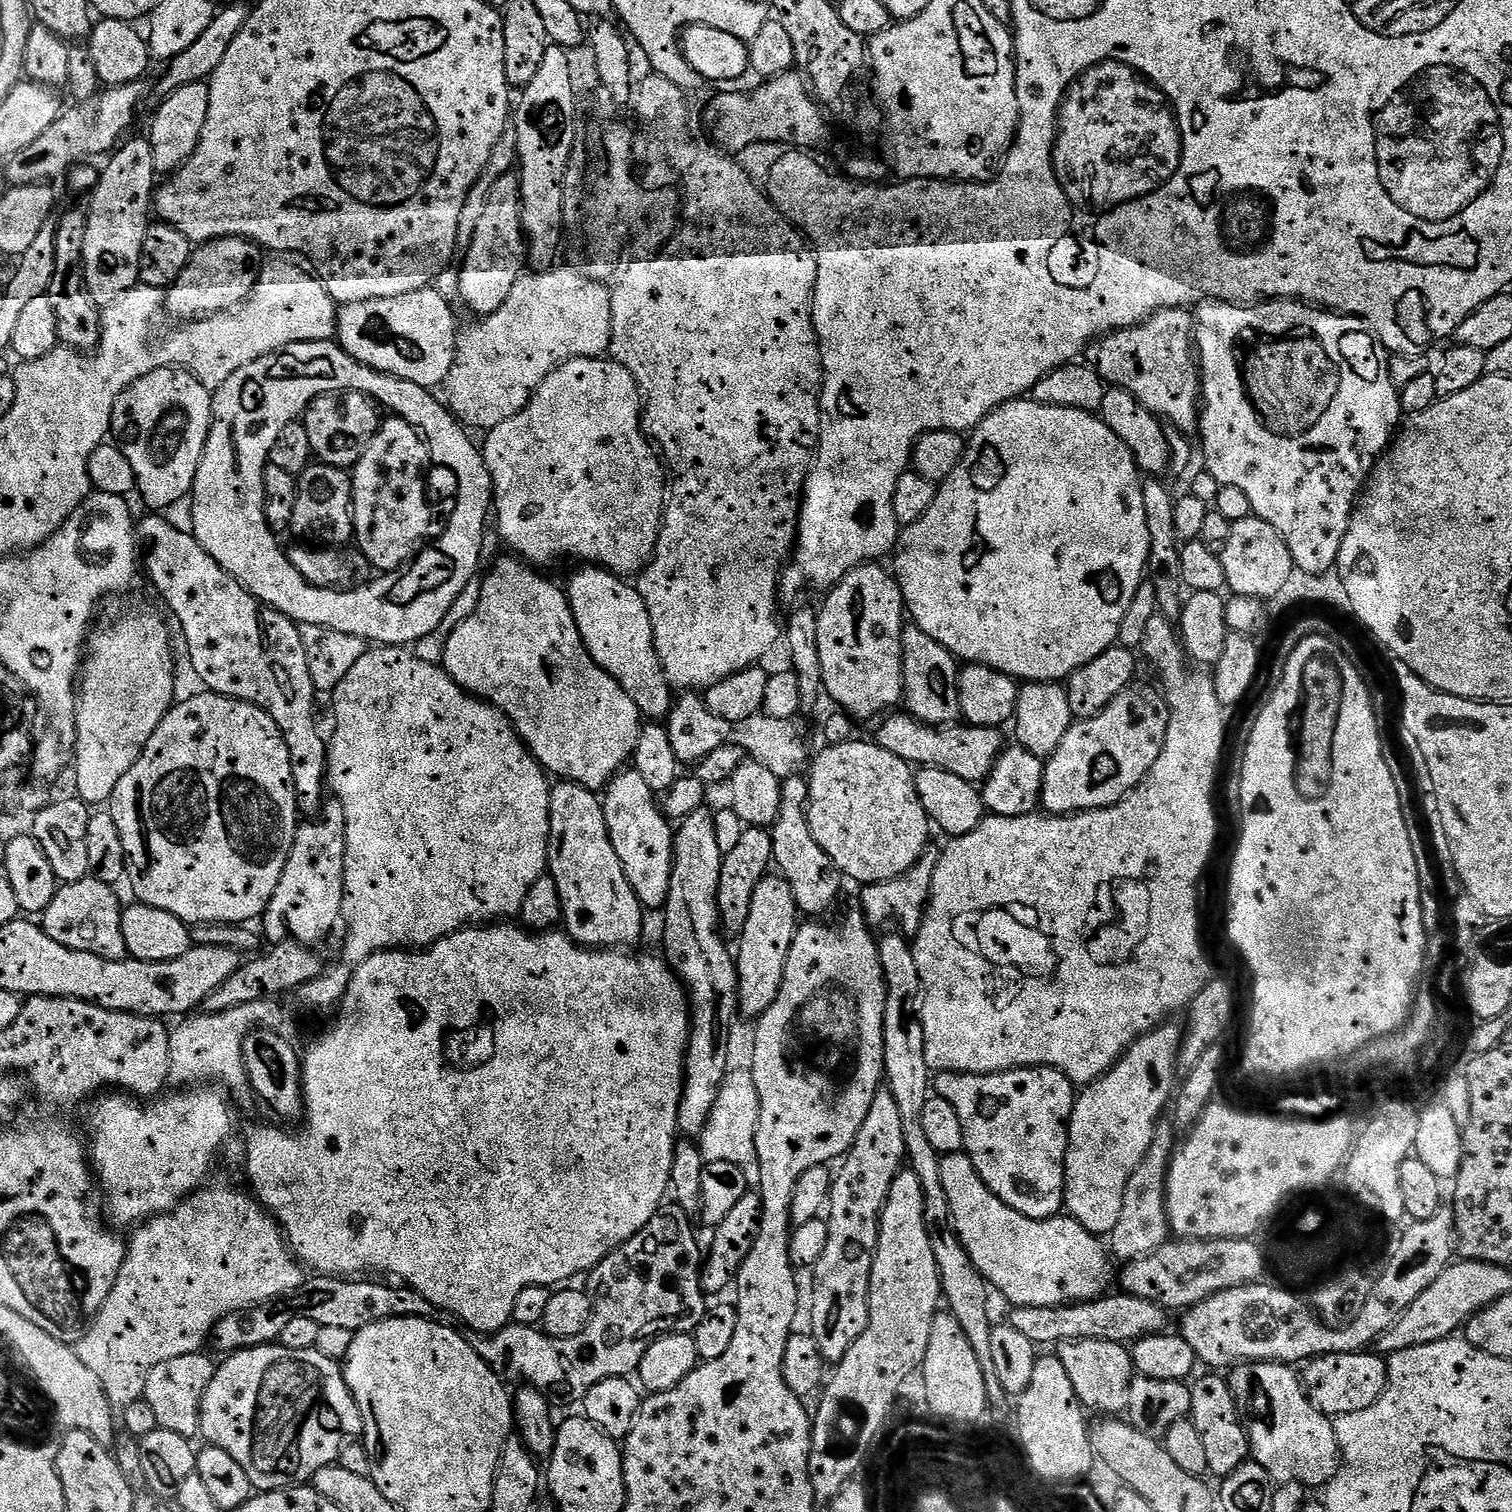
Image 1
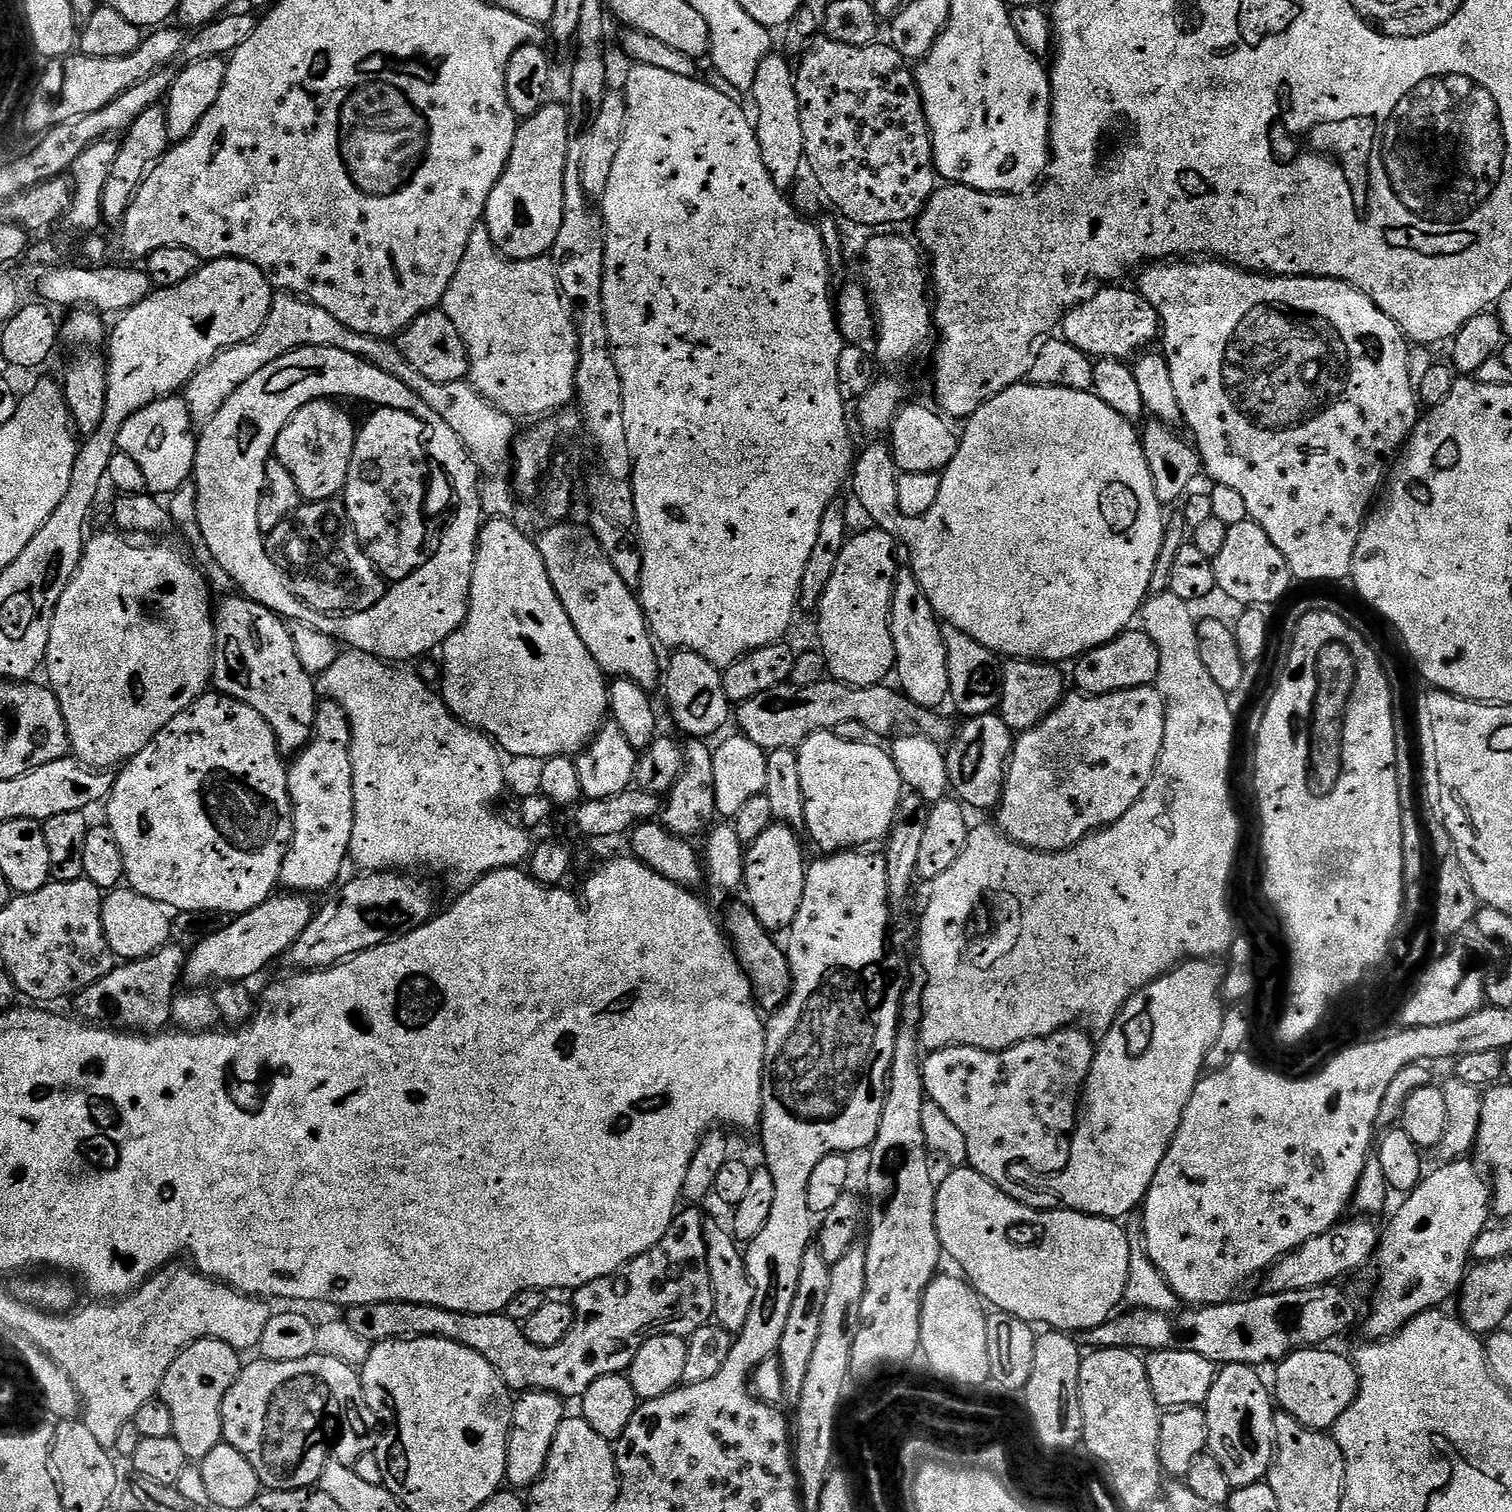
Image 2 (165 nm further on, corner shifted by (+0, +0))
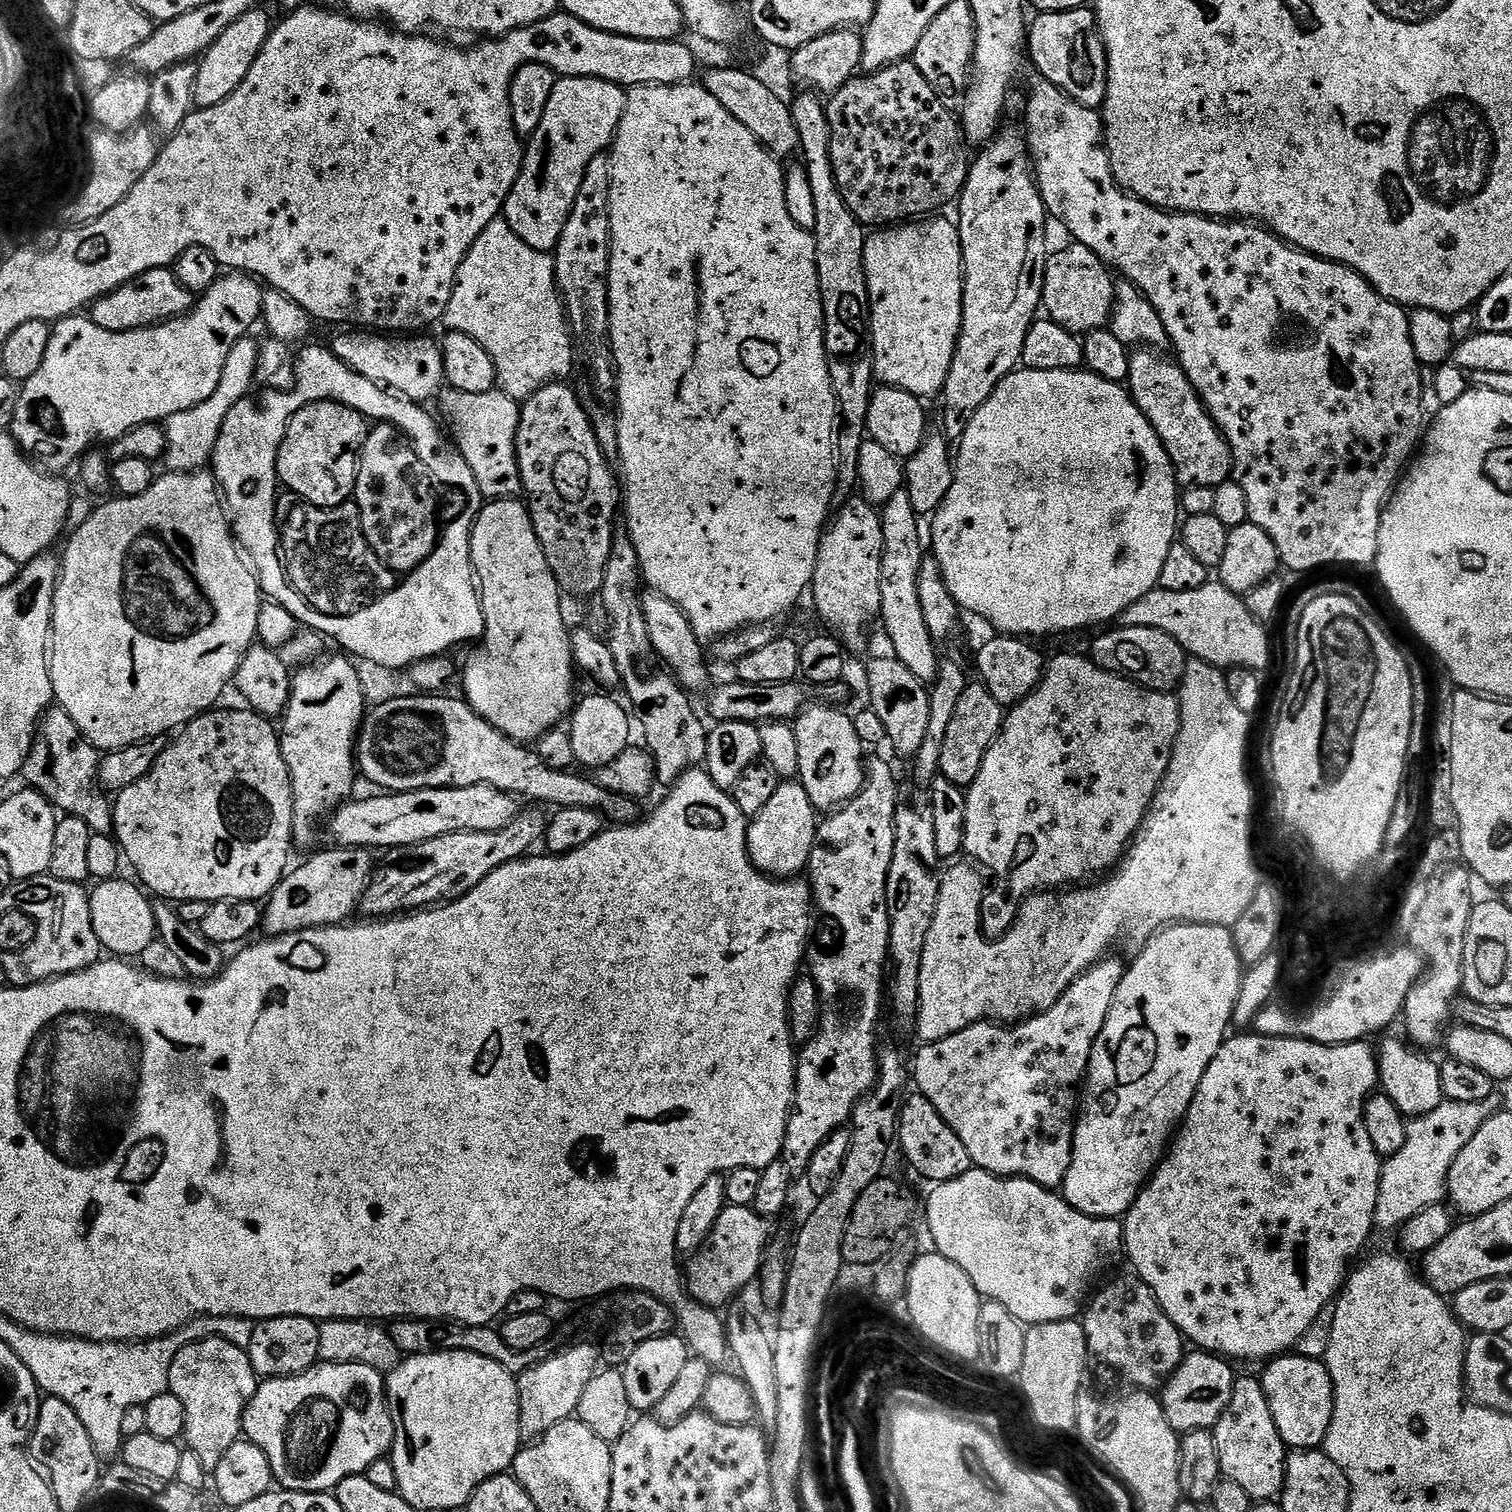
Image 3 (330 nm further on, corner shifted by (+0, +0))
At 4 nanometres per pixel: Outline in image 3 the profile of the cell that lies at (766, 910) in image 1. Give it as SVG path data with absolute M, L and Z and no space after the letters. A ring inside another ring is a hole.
M785 779L770 798L770 803L748 820L748 856L753 866L773 878L799 877L810 862L817 827L818 813L810 802L810 794L806 794L799 779Z

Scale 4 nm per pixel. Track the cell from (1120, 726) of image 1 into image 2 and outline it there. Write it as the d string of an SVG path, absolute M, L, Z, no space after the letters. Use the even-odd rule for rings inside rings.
M1159 687L1131 688L1121 692L1111 692L1105 696L1086 696L1079 690L1073 693L1073 696L1072 693L1065 695L1060 705L1042 723L1015 737L1012 759L1008 761L1008 771L1004 778L1004 795L1000 797L998 805L1000 831L1016 843L1024 844L1027 848L1036 848L1039 852L1061 852L1064 848L1072 848L1078 841L1085 840L1092 832L1105 828L1107 824L1118 822L1118 818L1122 818L1122 814L1126 814L1126 810L1130 810L1134 802L1138 802L1142 790L1146 790L1156 769L1166 734L1166 709L1164 709L1164 696Z

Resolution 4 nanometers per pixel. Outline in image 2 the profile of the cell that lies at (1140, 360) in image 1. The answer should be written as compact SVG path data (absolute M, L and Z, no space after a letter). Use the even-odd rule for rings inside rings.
M1124 286L1101 287L1104 288L1101 292L1093 291L1091 298L1064 313L1062 336L1070 342L1070 346L1078 346L1078 350L1093 358L1127 361L1143 353L1149 347L1147 344L1152 344L1155 340L1157 343L1162 332L1160 315L1138 290L1132 289L1131 292L1128 288L1120 287Z

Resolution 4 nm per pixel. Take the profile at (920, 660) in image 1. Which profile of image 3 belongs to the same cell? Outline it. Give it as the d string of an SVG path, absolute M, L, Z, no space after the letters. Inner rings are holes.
M898 491L888 504L880 512L882 522L882 538L884 539L884 557L882 558L882 570L880 571L880 585L882 586L882 602L878 613L879 619L884 619L884 624L888 627L888 640L892 643L891 651L897 660L904 661L904 665L912 670L915 676L920 677L925 682L932 682L936 679L936 669L938 667L938 655L936 656L937 641L929 636L926 630L926 618L922 618L922 606L918 606L918 570L922 553L920 553L920 528L914 521L914 513L910 506L910 498L907 492Z

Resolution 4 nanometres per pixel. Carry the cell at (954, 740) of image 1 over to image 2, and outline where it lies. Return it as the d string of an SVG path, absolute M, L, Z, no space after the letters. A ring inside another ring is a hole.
M831 678L805 688L796 688L789 682L774 690L766 690L766 694L758 694L758 698L750 698L739 705L735 709L734 720L740 723L739 731L746 739L768 752L783 748L799 749L806 738L821 730L835 730L842 722L862 722L862 726L866 726L873 737L891 737L900 730L895 728L910 723L915 716L915 731L919 735L937 742L951 741L954 724L946 717L939 716L941 713L936 710L917 708L907 696L888 687L875 684L869 688L851 688Z

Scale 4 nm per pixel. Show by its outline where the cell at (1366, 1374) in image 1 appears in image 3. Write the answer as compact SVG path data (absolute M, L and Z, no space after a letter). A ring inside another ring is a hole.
M1296 1355L1277 1356L1265 1367L1269 1368L1262 1375L1264 1393L1285 1445L1292 1450L1316 1450L1323 1445L1334 1414L1332 1379L1323 1359Z

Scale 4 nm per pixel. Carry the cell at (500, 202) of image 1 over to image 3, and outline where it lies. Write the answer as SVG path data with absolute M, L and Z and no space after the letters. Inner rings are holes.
M596 76L557 79L538 130L527 137L520 173L502 213L503 220L527 246L546 253L555 249L570 218L574 198L578 198L578 186L582 186L586 166L590 166L594 157L611 149L627 101L625 89Z

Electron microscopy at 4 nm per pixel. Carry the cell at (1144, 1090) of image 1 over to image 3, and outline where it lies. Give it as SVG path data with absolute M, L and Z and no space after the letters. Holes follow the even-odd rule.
M1173 924L1161 928L1155 936L1148 939L1147 944L1135 953L1136 961L1127 965L1122 982L1118 986L1118 994L1114 994L1114 1002L1110 1002L1110 1014L1106 1014L1106 1026L1102 1026L1102 1034L1094 1042L1094 1050L1090 1054L1086 1079L1082 1085L1082 1099L1078 1104L1076 1133L1072 1143L1072 1161L1062 1185L1062 1195L1067 1204L1074 1206L1087 1216L1096 1216L1099 1220L1115 1220L1123 1217L1132 1208L1132 1203L1140 1197L1156 1165L1164 1159L1170 1141L1175 1137L1194 1094L1198 1090L1198 1082L1202 1082L1202 1074L1206 1074L1206 1066L1218 1054L1230 1032L1232 1011L1238 1002L1238 990L1242 965L1240 955L1234 946L1231 928L1210 926L1209 924Z

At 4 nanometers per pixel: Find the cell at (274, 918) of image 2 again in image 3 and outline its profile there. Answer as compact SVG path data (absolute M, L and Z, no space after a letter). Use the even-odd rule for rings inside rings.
M332 846L329 849L329 852L310 857L297 868L295 865L267 897L262 908L262 928L268 931L265 933L269 937L285 936L307 928L340 926L351 917L348 916L351 912L359 909L360 900L374 879L373 853L366 848Z

